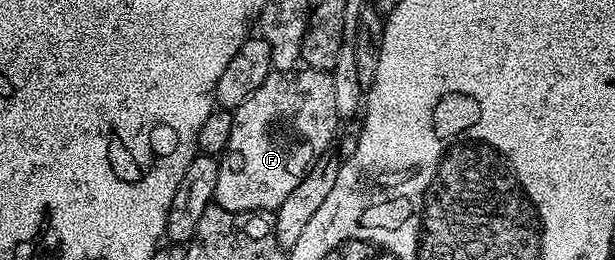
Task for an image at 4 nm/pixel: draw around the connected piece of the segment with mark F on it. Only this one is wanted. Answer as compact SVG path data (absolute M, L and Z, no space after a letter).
M302 67L289 73L274 71L243 105L233 110L232 136L218 161L214 192L217 205L233 213L253 209L277 211L280 203L296 191L296 186L308 175L308 171L312 171L314 164L331 148L330 140L340 124L336 111L336 91L332 91L333 82L333 76L320 69Z

